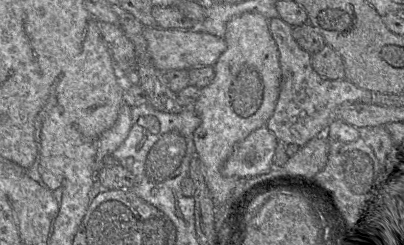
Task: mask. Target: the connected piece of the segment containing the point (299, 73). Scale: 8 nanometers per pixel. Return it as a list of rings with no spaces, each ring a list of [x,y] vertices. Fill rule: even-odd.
[[[280,17],[269,20],[269,29],[279,50],[282,77],[276,107],[266,126],[279,141],[304,146],[311,139],[325,134],[339,106],[372,103],[373,93],[380,93],[362,89],[346,78],[329,80],[321,77],[312,66],[312,55],[295,41],[293,27]]]

